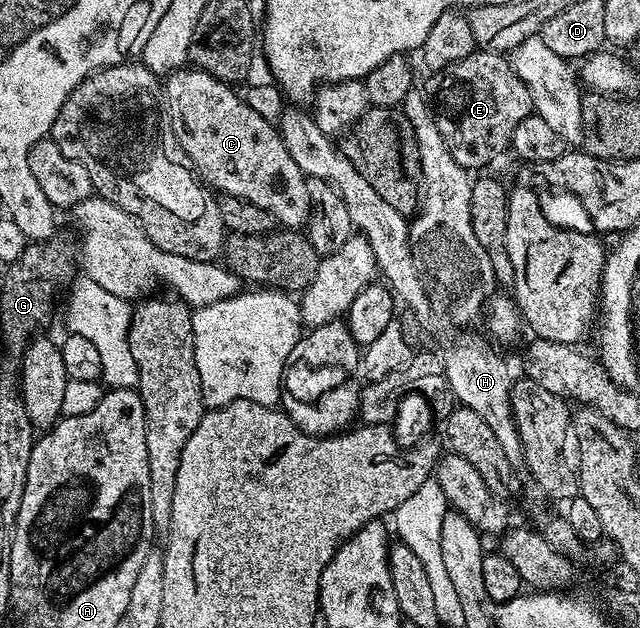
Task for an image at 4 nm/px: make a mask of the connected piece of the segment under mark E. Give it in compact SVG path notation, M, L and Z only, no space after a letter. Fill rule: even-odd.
M483 49L475 51L465 59L455 61L442 76L435 100L433 96L433 111L438 130L441 131L441 136L457 164L468 171L476 171L475 168L489 165L497 156L508 151L517 125L534 113L532 94L513 70L508 57Z

